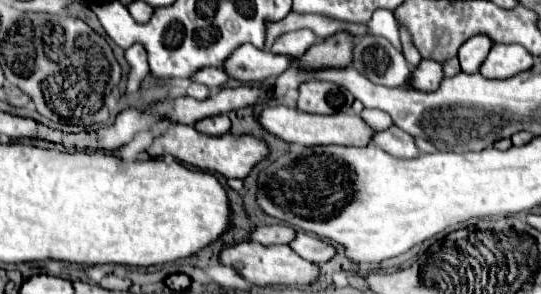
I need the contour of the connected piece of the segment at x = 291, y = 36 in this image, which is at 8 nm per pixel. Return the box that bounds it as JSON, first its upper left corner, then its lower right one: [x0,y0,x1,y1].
[271,30,317,58]

